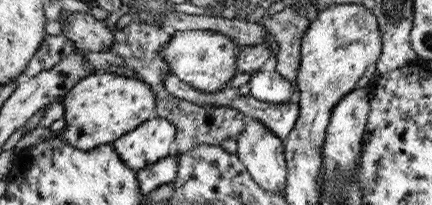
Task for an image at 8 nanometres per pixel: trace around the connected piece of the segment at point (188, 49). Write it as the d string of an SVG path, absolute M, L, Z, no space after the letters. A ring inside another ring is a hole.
M196 29L176 31L168 47L164 47L164 58L170 71L180 81L204 92L216 92L227 87L228 82L238 73L236 60L242 48L230 37L212 30Z

